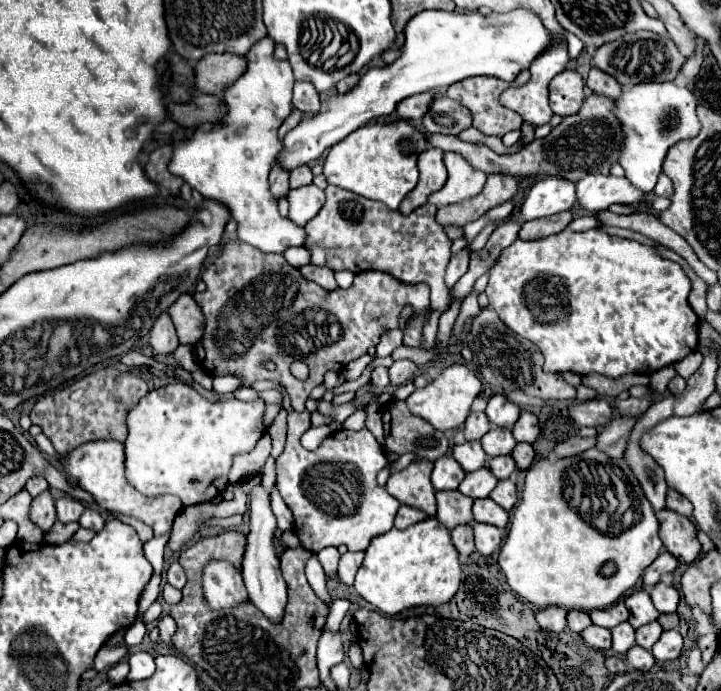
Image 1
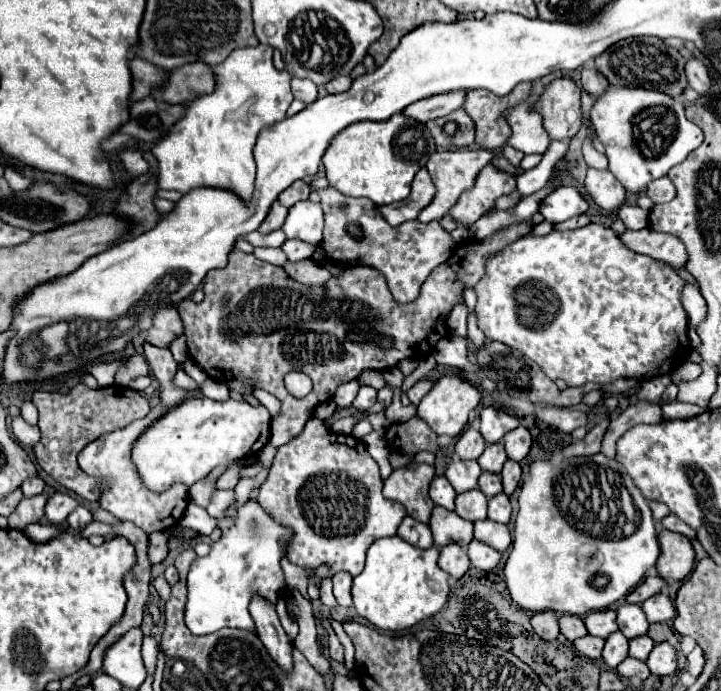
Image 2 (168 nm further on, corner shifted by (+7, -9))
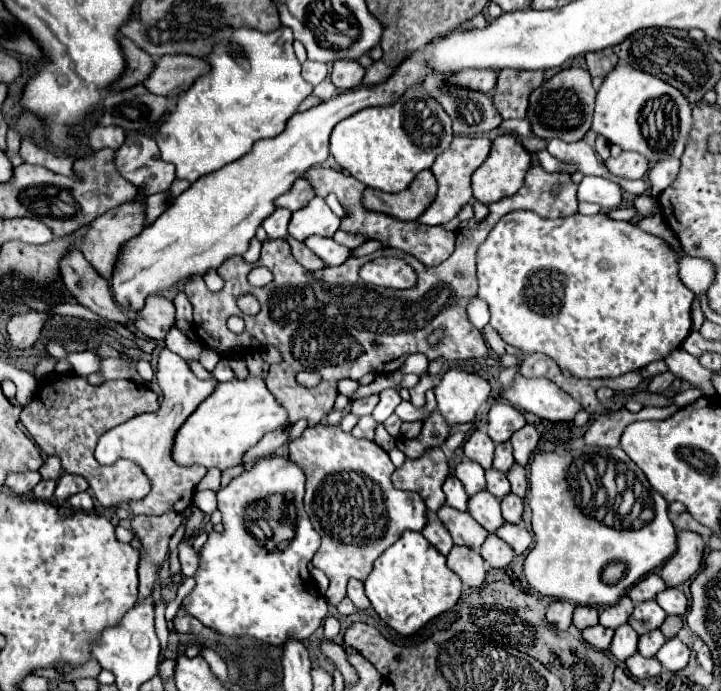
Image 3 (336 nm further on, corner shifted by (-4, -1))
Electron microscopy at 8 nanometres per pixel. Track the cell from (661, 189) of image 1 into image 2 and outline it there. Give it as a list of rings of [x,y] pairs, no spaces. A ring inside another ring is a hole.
[[[661,177],[661,179],[655,179],[653,183],[649,183],[649,187],[645,187],[645,195],[653,203],[667,203],[675,197],[675,187],[669,177]]]

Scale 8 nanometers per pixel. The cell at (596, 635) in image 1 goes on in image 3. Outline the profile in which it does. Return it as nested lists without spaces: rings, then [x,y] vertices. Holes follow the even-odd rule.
[[[602,625],[588,627],[588,629],[582,631],[584,641],[588,641],[590,645],[594,645],[594,647],[598,647],[598,649],[602,649],[602,651],[606,651],[606,649],[610,647],[612,635],[614,635],[614,631],[612,631],[612,629],[606,629],[606,627],[602,627]]]

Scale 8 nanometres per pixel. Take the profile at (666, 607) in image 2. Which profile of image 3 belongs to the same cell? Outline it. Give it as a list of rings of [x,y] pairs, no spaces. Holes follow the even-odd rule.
[[[670,587],[658,593],[656,603],[666,611],[666,615],[684,615],[688,609],[688,599],[678,587]]]

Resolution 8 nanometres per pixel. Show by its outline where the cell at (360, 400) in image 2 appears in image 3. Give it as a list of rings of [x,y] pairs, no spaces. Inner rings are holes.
[[[370,395],[370,397],[362,397],[362,399],[356,399],[354,403],[352,403],[352,413],[356,413],[358,417],[364,417],[364,415],[370,415],[372,413],[372,409],[376,407],[376,403],[378,403],[378,395]]]

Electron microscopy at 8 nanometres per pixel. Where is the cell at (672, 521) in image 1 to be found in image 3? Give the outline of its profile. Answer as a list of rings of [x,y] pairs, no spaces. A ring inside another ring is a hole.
[[[678,531],[678,551],[674,557],[670,557],[660,577],[666,581],[668,587],[676,587],[684,581],[688,581],[702,563],[704,557],[704,541],[694,531]]]

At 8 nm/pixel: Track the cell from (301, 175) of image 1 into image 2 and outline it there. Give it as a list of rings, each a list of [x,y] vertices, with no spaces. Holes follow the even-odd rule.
[[[295,181],[291,187],[287,187],[281,195],[279,195],[279,203],[283,203],[283,207],[293,207],[297,201],[305,201],[311,193],[311,187],[305,181]]]

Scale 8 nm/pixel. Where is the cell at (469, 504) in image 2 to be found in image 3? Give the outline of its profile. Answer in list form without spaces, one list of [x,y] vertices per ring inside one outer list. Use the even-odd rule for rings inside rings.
[[[480,491],[470,497],[468,501],[468,513],[490,533],[494,533],[502,523],[502,513],[500,513],[500,499],[494,497],[490,491]]]

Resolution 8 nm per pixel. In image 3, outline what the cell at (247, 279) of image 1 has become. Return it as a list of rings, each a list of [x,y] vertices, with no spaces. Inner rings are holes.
[[[540,165],[530,167],[526,173],[526,181],[522,185],[522,189],[510,197],[500,199],[498,203],[488,205],[490,213],[484,221],[474,221],[470,219],[466,227],[462,227],[458,231],[456,237],[456,251],[438,267],[424,267],[418,259],[412,259],[410,255],[406,257],[406,263],[416,271],[418,275],[418,283],[410,289],[388,289],[388,287],[376,287],[376,285],[368,285],[362,281],[362,277],[358,275],[360,267],[366,261],[372,261],[376,257],[384,257],[384,255],[402,255],[402,251],[390,249],[390,247],[382,247],[378,251],[374,251],[368,257],[350,257],[346,259],[340,267],[334,267],[334,283],[326,281],[324,271],[316,271],[310,273],[306,271],[290,253],[290,247],[286,243],[286,239],[268,239],[262,243],[262,255],[256,263],[248,263],[242,257],[232,257],[228,259],[228,263],[222,263],[218,269],[218,275],[224,279],[224,287],[218,293],[208,291],[208,287],[204,285],[204,279],[190,279],[186,283],[186,295],[194,307],[194,333],[200,339],[200,343],[212,351],[216,351],[220,357],[232,357],[232,355],[244,355],[250,351],[262,351],[264,347],[276,347],[282,355],[282,363],[274,363],[270,365],[268,371],[268,389],[272,395],[276,395],[276,401],[288,411],[288,423],[294,425],[300,419],[308,421],[308,427],[314,427],[318,423],[322,423],[322,419],[330,413],[334,399],[338,395],[338,381],[340,379],[360,379],[366,373],[376,373],[376,375],[390,375],[394,371],[398,371],[404,363],[404,359],[412,353],[424,353],[430,361],[444,357],[444,359],[472,359],[472,357],[486,357],[488,349],[486,349],[486,341],[482,337],[482,331],[476,329],[466,313],[466,305],[470,303],[470,297],[476,297],[478,291],[478,279],[476,279],[476,251],[478,247],[484,243],[484,239],[488,237],[488,233],[492,231],[492,227],[498,223],[498,219],[510,211],[516,209],[532,209],[534,213],[542,215],[544,219],[556,219],[556,217],[570,217],[576,213],[576,185],[570,183],[570,175],[554,175],[554,173],[546,173]],[[554,183],[564,183],[564,189],[560,195],[552,195],[552,185]],[[252,267],[266,267],[272,271],[274,281],[268,283],[266,287],[252,287],[246,281],[246,275]],[[240,295],[254,295],[260,301],[262,311],[258,315],[244,315],[236,301]],[[230,315],[240,315],[246,323],[244,333],[236,335],[226,327],[226,319]],[[442,329],[442,337],[436,345],[430,345],[428,339],[430,335]],[[298,371],[318,371],[322,373],[322,383],[314,389],[306,389],[302,385],[296,383],[296,373]]]

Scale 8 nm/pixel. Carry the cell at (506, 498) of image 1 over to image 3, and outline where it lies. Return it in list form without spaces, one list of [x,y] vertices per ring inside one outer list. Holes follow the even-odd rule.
[[[508,493],[502,499],[502,515],[508,523],[520,523],[522,521],[522,499],[514,493]]]

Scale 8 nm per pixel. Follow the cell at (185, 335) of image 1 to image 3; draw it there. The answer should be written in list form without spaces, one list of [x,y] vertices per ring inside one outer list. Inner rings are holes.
[[[152,295],[148,303],[144,305],[144,311],[136,317],[136,327],[142,331],[148,339],[164,341],[166,333],[174,327],[176,321],[176,309],[170,299],[164,295]]]

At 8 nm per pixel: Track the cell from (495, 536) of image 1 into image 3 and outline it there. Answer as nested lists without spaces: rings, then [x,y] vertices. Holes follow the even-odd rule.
[[[488,535],[486,541],[482,543],[480,547],[480,555],[484,557],[484,561],[494,567],[494,569],[500,569],[500,567],[506,567],[512,559],[514,559],[514,551],[508,543],[504,543],[500,537],[496,535]]]

